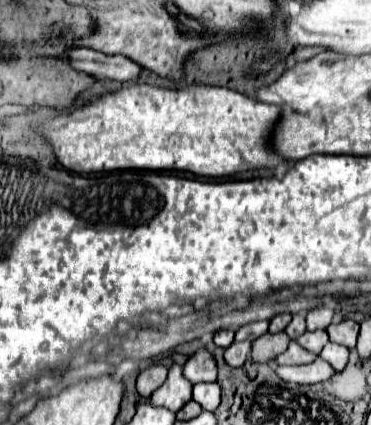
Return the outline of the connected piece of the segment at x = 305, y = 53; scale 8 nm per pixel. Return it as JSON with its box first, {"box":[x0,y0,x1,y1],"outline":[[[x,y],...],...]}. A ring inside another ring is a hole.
{"box":[285,48,325,68],"outline":[[[295,48],[287,58],[285,58],[285,68],[293,68],[293,64],[301,62],[301,60],[309,60],[315,54],[323,52],[325,48]]]}

